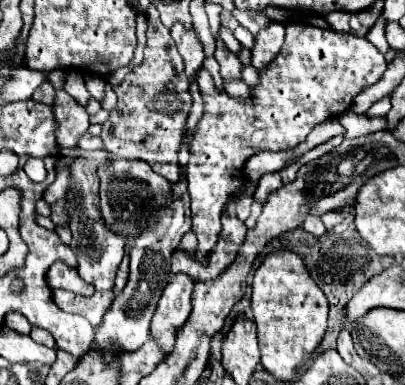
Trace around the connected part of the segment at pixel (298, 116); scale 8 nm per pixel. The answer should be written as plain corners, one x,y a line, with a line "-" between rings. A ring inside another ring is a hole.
288,23
286,25
286,41
284,47
274,59
274,63
260,71
262,79
256,89
252,89
252,101
240,103
234,99
228,99
226,91
218,91
214,87
214,81
206,69
200,71
200,93
206,101
206,111
202,121
196,127
196,135
190,147
190,161
186,169
188,177
188,191
192,199
192,231
198,235
198,249
196,257
206,259
208,251
216,245
218,233
220,233
220,215
224,211
224,205
232,197
236,189
244,185
244,161
252,157
256,151
284,151
292,149
298,143
306,139
306,135
322,121
348,111
352,105
352,99
368,85
374,85
384,73
384,57
380,51
370,45
362,37
354,37
348,33
338,33
332,29
318,29
310,23

